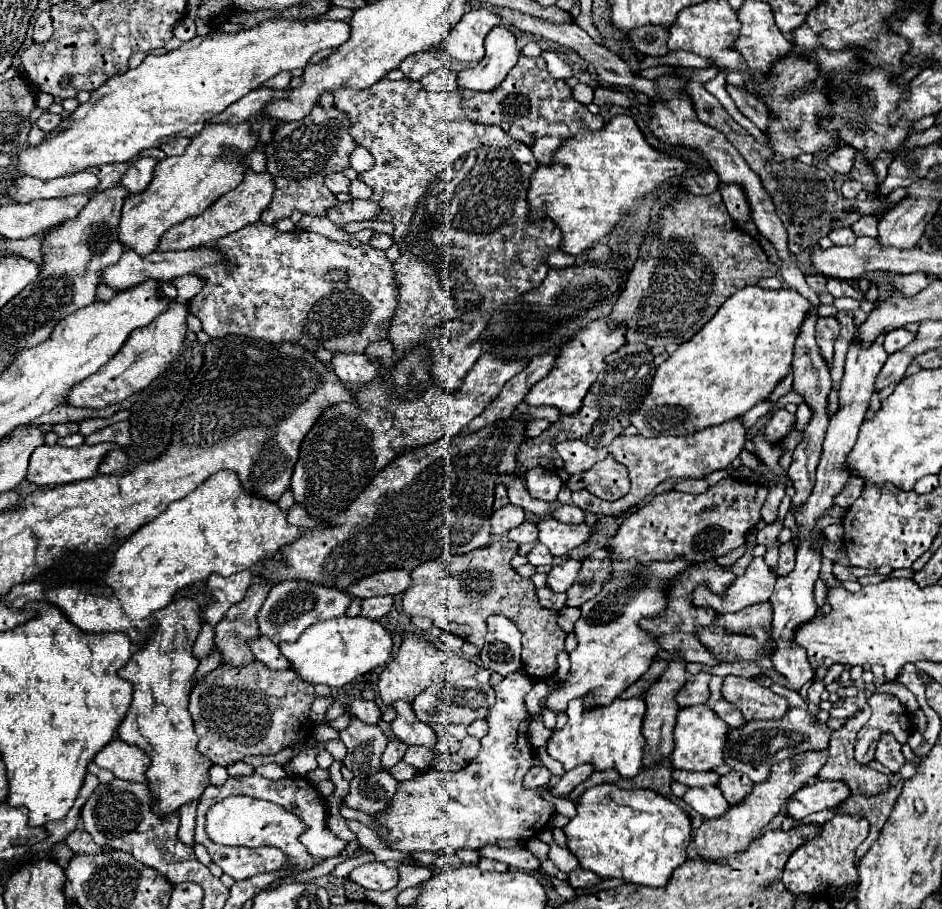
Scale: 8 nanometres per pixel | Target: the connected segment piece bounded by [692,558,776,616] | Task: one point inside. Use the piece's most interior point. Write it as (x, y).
(756, 585)

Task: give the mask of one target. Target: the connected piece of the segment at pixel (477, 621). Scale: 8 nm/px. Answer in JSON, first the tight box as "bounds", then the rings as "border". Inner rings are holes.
{"bounds":[402,540,566,680],"border":[[[506,540],[468,554],[442,554],[432,562],[424,562],[412,570],[412,586],[404,592],[402,606],[408,616],[430,618],[438,628],[464,638],[478,650],[486,636],[486,618],[492,614],[506,616],[522,632],[524,672],[530,678],[544,680],[556,672],[556,654],[564,650],[566,632],[556,624],[558,612],[540,606],[530,578],[518,576],[510,566],[510,558],[516,554],[518,544]]]}

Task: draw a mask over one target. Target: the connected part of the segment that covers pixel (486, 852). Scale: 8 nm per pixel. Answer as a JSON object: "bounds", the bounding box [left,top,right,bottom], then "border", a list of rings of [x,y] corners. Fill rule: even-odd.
{"bounds":[478,844,540,872],"border":[[[486,844],[486,848],[480,848],[478,854],[484,858],[490,858],[490,860],[504,862],[514,870],[532,872],[532,870],[540,868],[538,858],[532,856],[526,848],[500,848],[498,844]]]}

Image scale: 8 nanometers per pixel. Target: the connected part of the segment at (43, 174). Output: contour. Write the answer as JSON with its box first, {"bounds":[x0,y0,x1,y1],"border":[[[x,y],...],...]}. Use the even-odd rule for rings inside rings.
{"bounds":[12,18,350,178],"border":[[[270,18],[270,20],[264,20],[260,22],[258,26],[254,28],[248,28],[248,30],[242,30],[242,32],[236,32],[236,34],[206,34],[206,36],[196,36],[188,42],[184,42],[180,48],[172,50],[172,52],[166,52],[162,56],[146,56],[144,62],[134,68],[134,70],[128,70],[126,74],[122,76],[112,76],[106,84],[102,84],[98,90],[92,92],[92,98],[86,102],[86,104],[80,104],[76,112],[70,114],[68,120],[64,120],[56,130],[48,132],[46,138],[38,144],[38,146],[26,146],[20,150],[18,154],[18,168],[16,172],[12,174],[12,178],[16,176],[24,176],[24,174],[30,174],[34,178],[58,178],[58,176],[66,176],[66,174],[74,174],[74,172],[82,172],[86,168],[92,168],[92,166],[102,166],[102,164],[116,164],[116,162],[128,162],[132,160],[134,156],[138,156],[142,150],[148,150],[148,148],[160,148],[164,142],[172,140],[172,138],[178,138],[178,136],[188,136],[188,138],[194,138],[200,134],[200,130],[206,126],[206,122],[224,112],[230,104],[234,104],[236,100],[240,100],[242,96],[246,96],[252,88],[258,88],[260,84],[264,84],[268,78],[276,76],[278,72],[282,70],[296,70],[296,68],[304,68],[310,58],[320,52],[320,50],[326,50],[326,48],[336,48],[340,44],[344,44],[346,40],[350,38],[350,24],[344,22],[344,20],[288,20],[288,18]]]}

